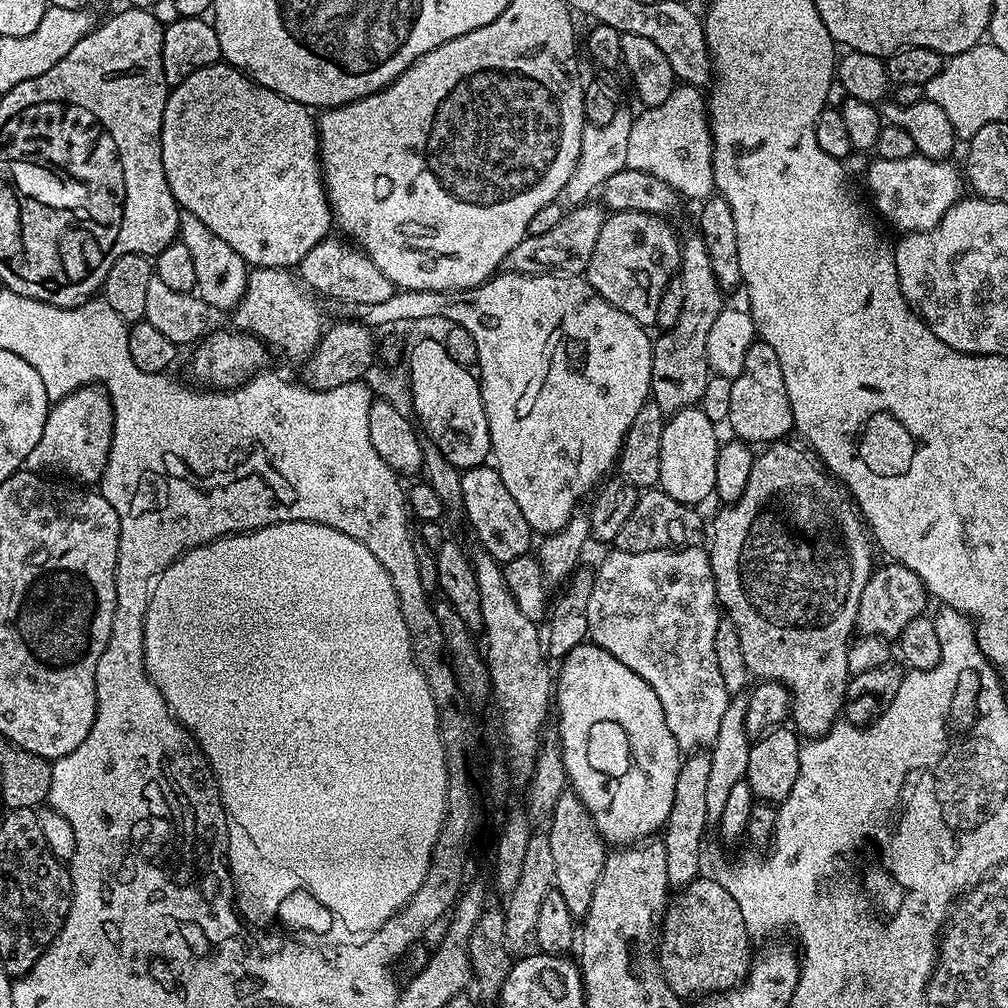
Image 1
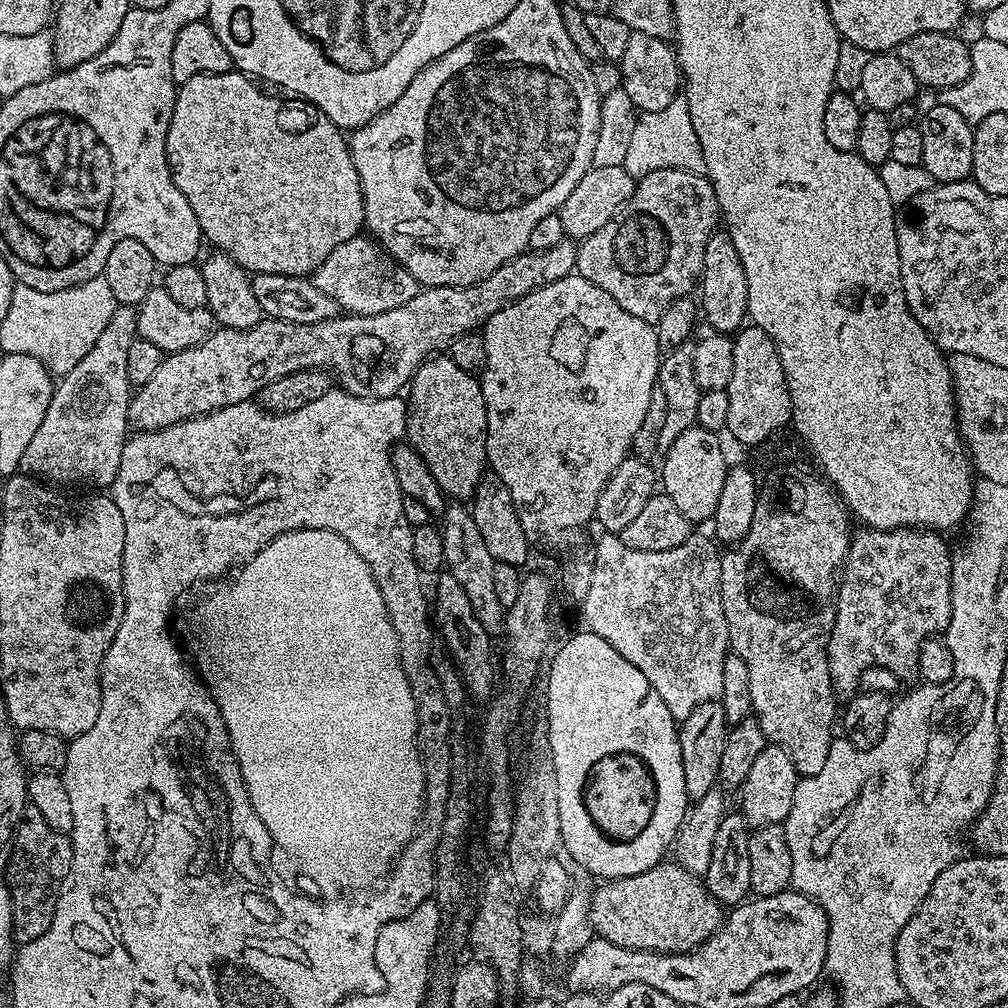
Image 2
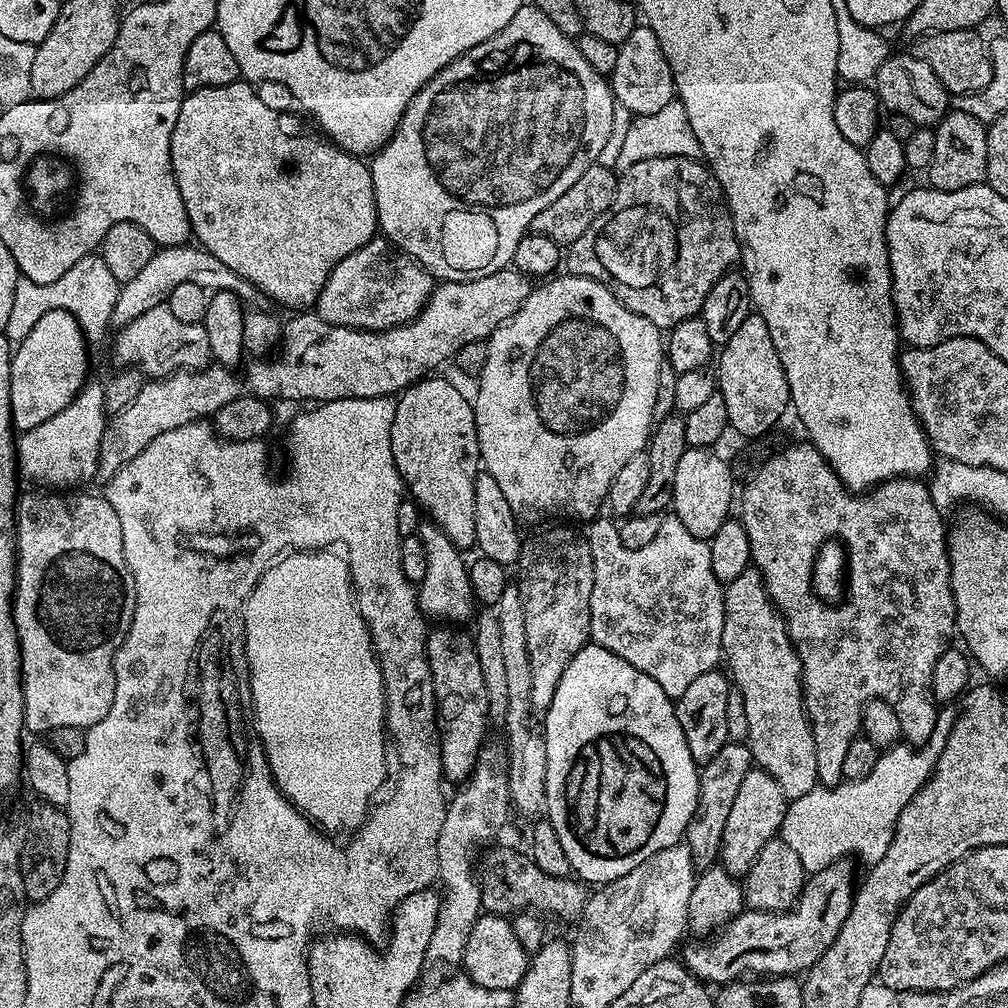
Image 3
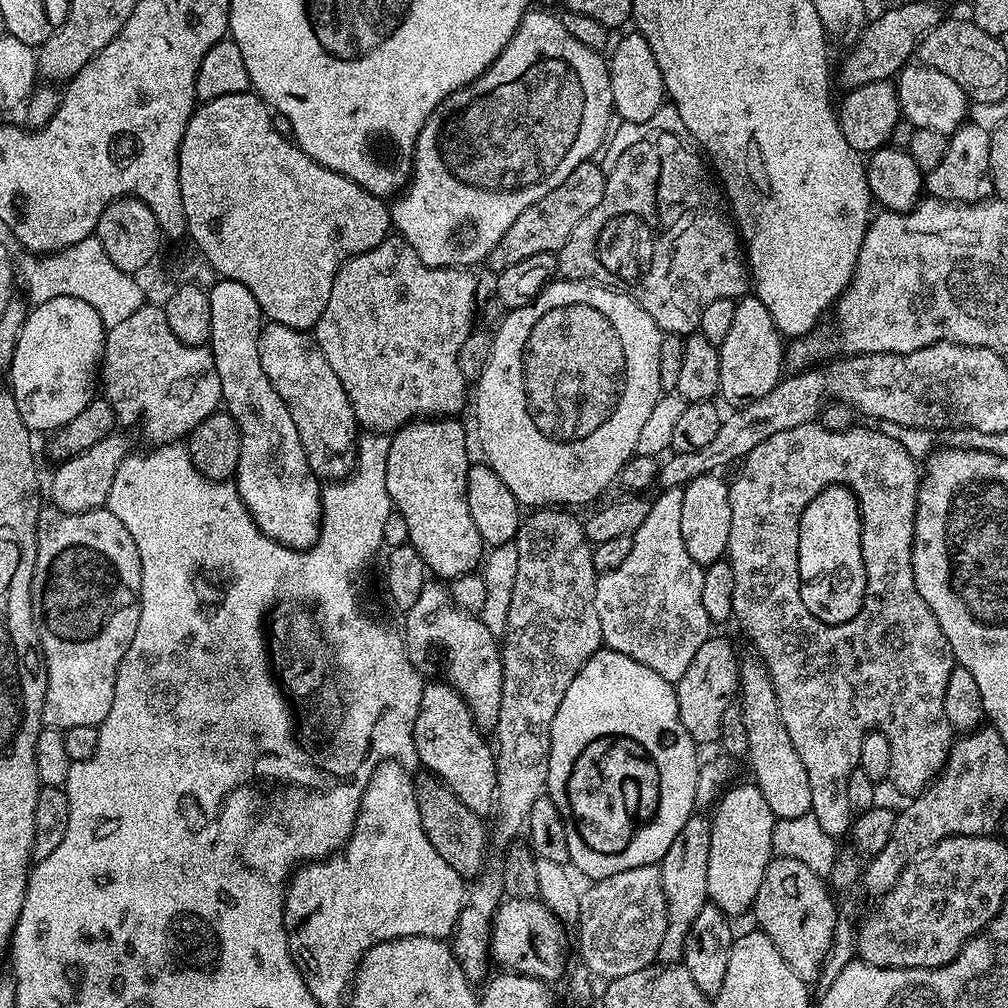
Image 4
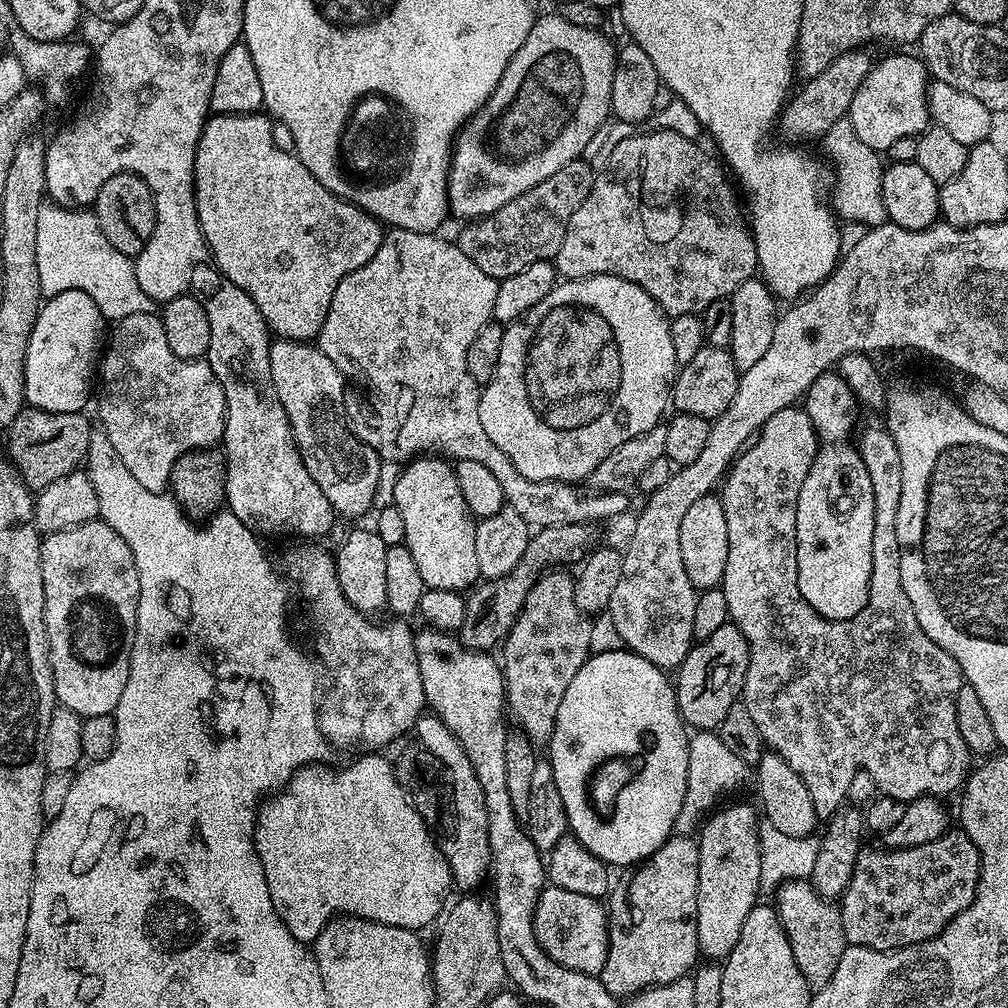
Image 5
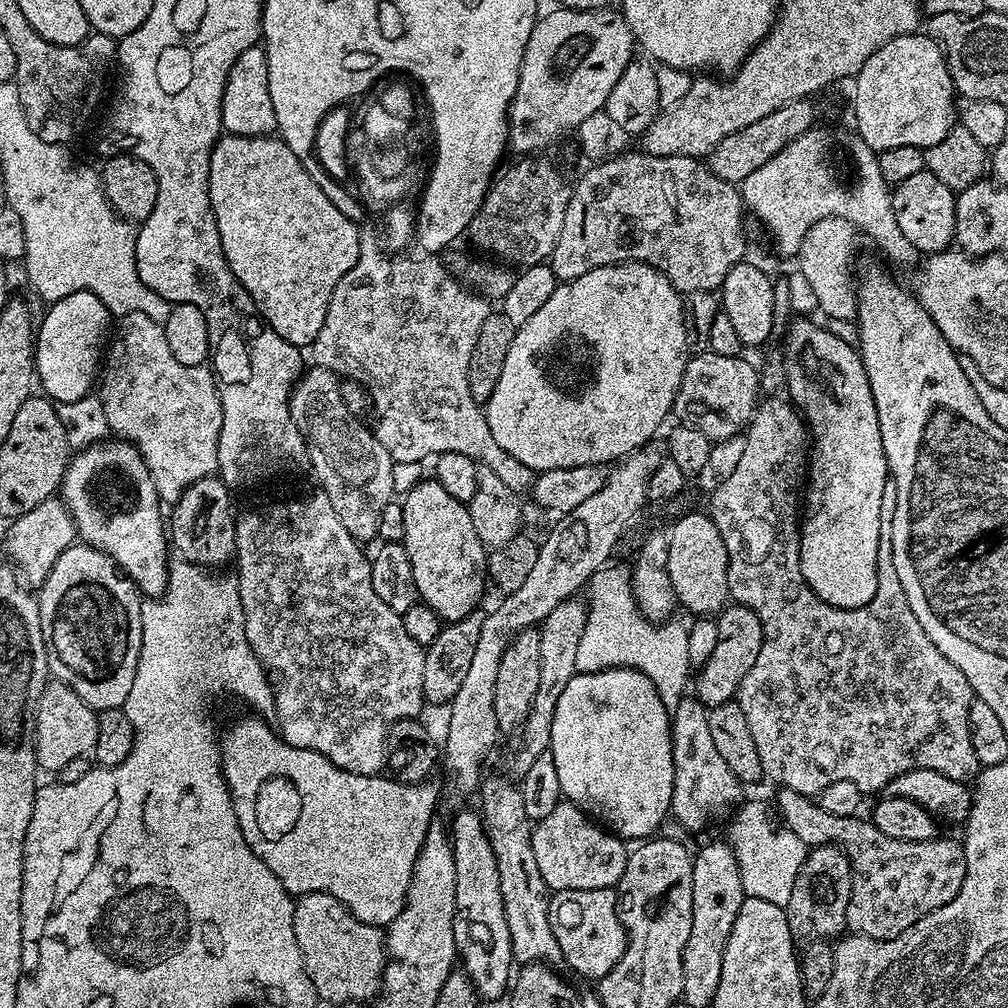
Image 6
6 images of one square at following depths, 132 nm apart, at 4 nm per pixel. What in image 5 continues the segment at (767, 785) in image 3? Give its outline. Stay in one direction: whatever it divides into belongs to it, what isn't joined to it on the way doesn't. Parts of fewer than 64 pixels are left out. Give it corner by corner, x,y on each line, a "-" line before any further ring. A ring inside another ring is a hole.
732,804
712,812
698,832
700,853
698,854
698,946
700,956
712,962
728,959
730,950
738,943
738,934
742,934
742,922
746,914
758,903
758,894
762,889
762,854
760,853
760,820
755,807
748,804

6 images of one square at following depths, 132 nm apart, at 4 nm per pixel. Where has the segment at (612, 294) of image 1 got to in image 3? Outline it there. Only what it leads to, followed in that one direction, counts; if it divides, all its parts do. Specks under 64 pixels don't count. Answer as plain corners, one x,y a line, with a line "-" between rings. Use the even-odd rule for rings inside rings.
677,156
674,158
646,158
642,162
634,162
634,166
630,166
630,170
619,173
614,202
610,206
610,210
606,210
598,218
594,218
594,222
590,222
590,230
586,230
586,234
582,234
582,238
578,238
566,248
566,268
568,264
567,271
571,275
585,276
606,286
624,305
630,310
634,310
634,314
642,314
642,318
654,322
654,326
661,330
671,330
678,322
688,320
691,316
700,316
706,302
706,294
710,294
710,290
714,290
714,282
718,282
718,278
722,278
727,272
733,271
737,267
739,259
740,243
736,237
734,222
728,212
728,203
724,200
724,192
721,190
720,184
700,160
678,158

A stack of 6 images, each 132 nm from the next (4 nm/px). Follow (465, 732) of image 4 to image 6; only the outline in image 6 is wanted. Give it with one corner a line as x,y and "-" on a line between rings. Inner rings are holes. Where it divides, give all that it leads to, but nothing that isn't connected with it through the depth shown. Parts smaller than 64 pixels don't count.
479,811
460,812
450,820
450,839
454,854
454,942
459,961
476,988
477,997
496,1000
507,993
514,976
514,957
510,926
506,926
506,906
498,883
498,862
490,846

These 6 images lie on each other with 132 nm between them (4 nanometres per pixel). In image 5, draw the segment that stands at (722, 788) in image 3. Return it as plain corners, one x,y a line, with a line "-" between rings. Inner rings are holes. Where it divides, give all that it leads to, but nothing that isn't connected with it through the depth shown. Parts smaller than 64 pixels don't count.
673,834
633,876
615,881
606,900
608,957
599,975
612,996
627,998
656,984
683,980
697,967
699,853
700,845
691,835

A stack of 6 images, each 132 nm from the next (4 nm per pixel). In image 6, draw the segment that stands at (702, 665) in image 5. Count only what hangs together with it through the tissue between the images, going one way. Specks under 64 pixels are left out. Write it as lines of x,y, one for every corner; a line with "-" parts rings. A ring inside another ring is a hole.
735,602
729,603
724,611
715,617
718,626
718,646
710,653
710,658
698,670
694,680
694,695
708,708
725,704
739,693
742,678
750,674
750,666
754,666
758,658
758,650
762,650
764,635
762,622
758,622
758,614
746,606

